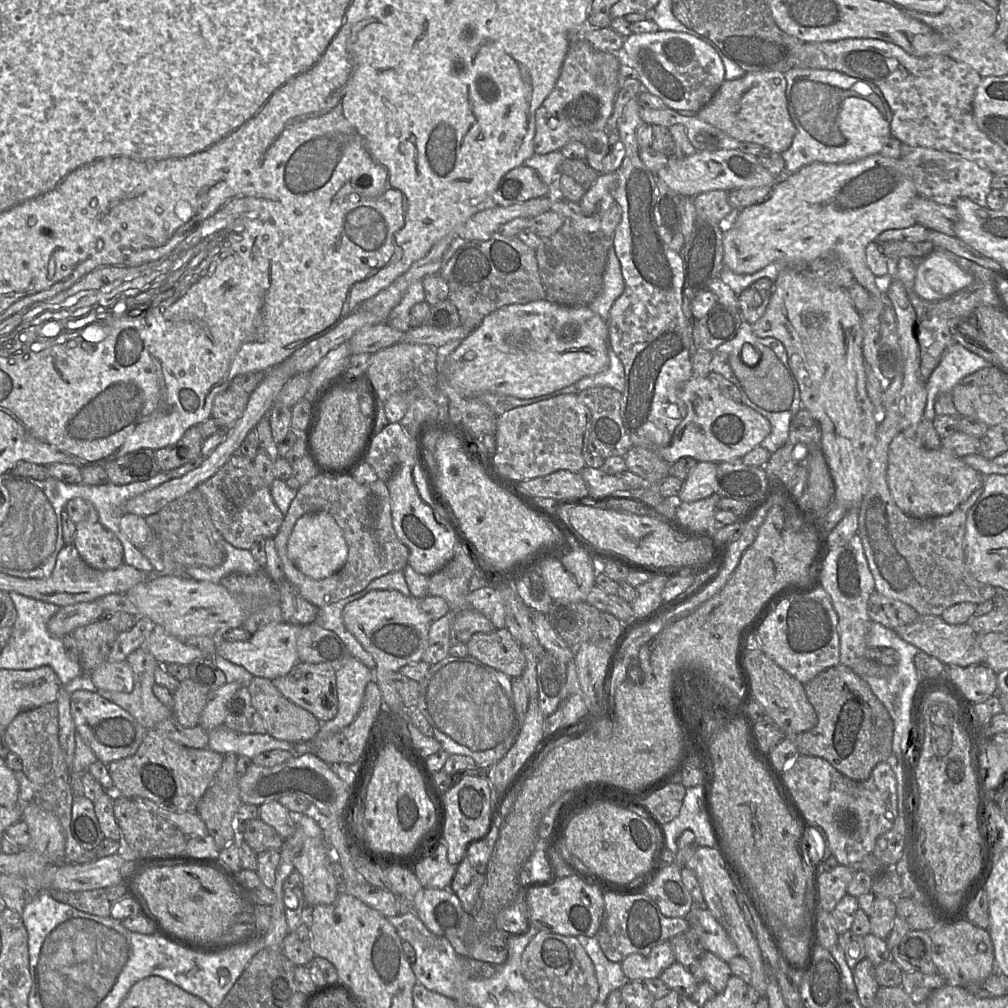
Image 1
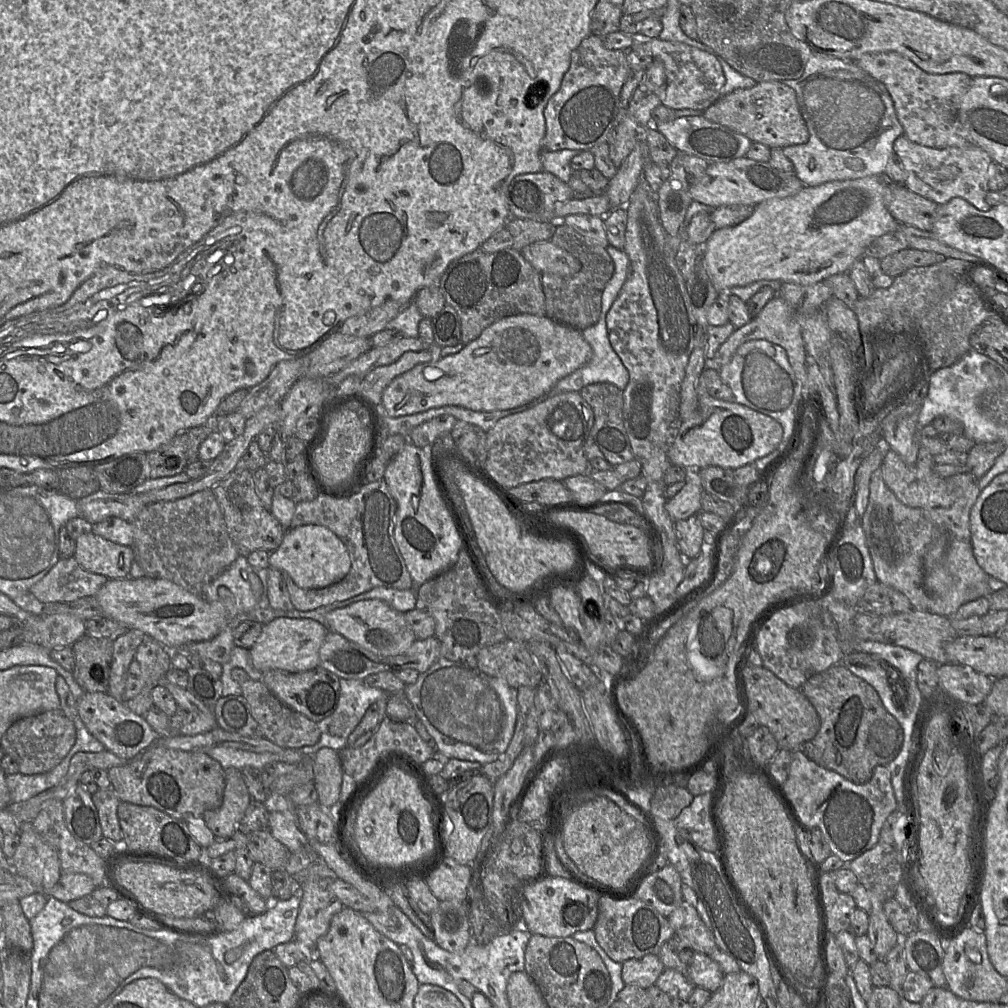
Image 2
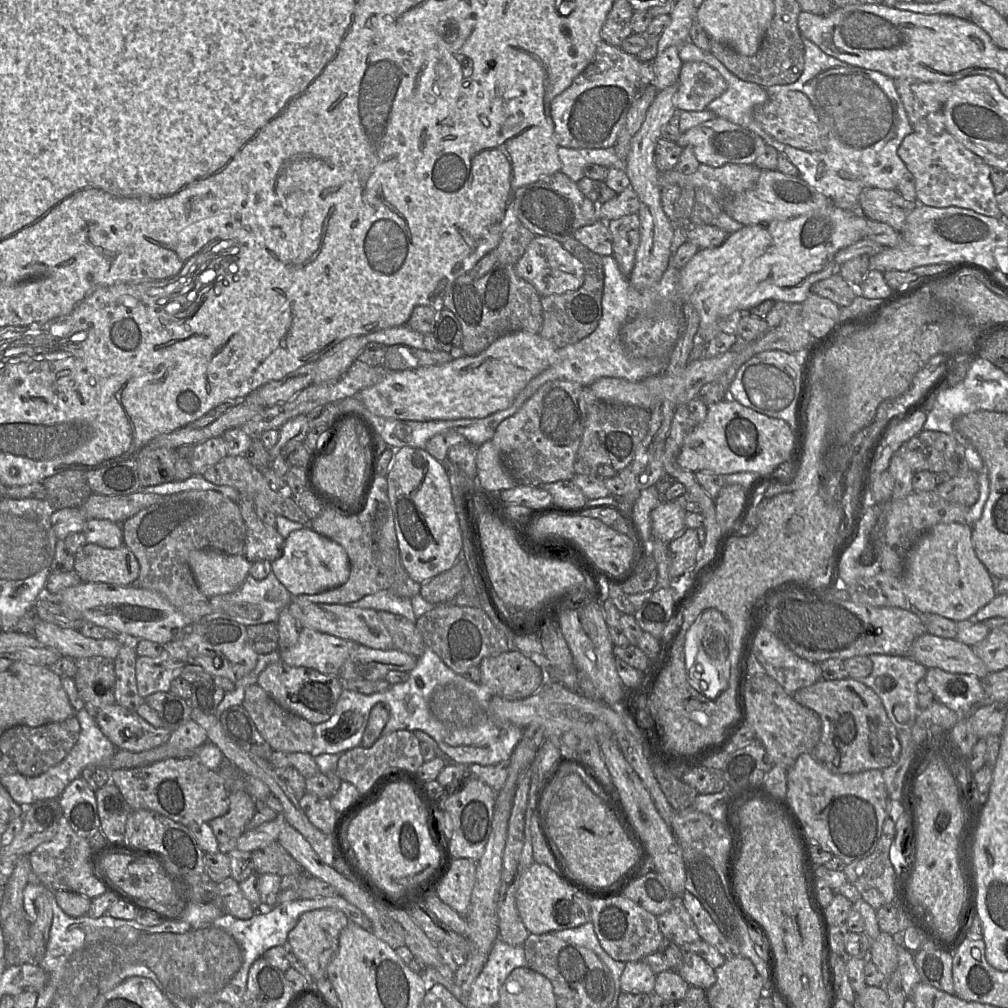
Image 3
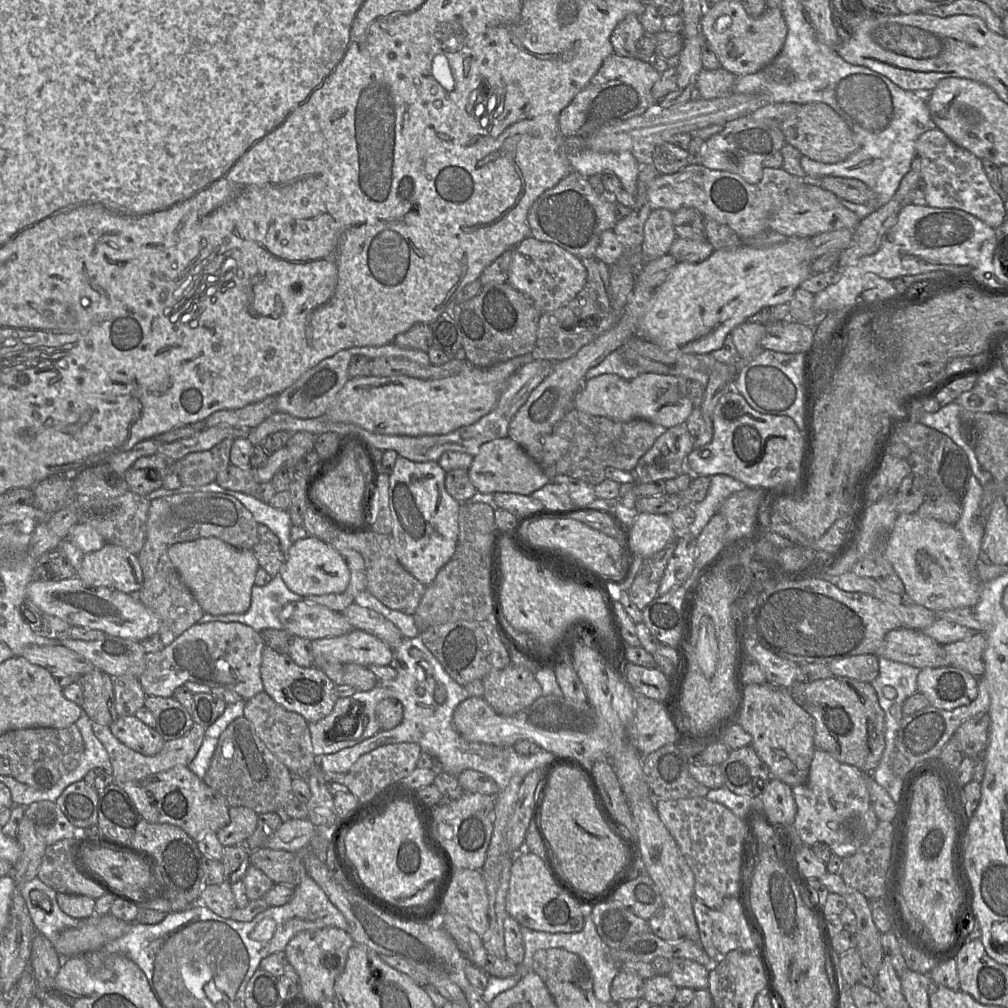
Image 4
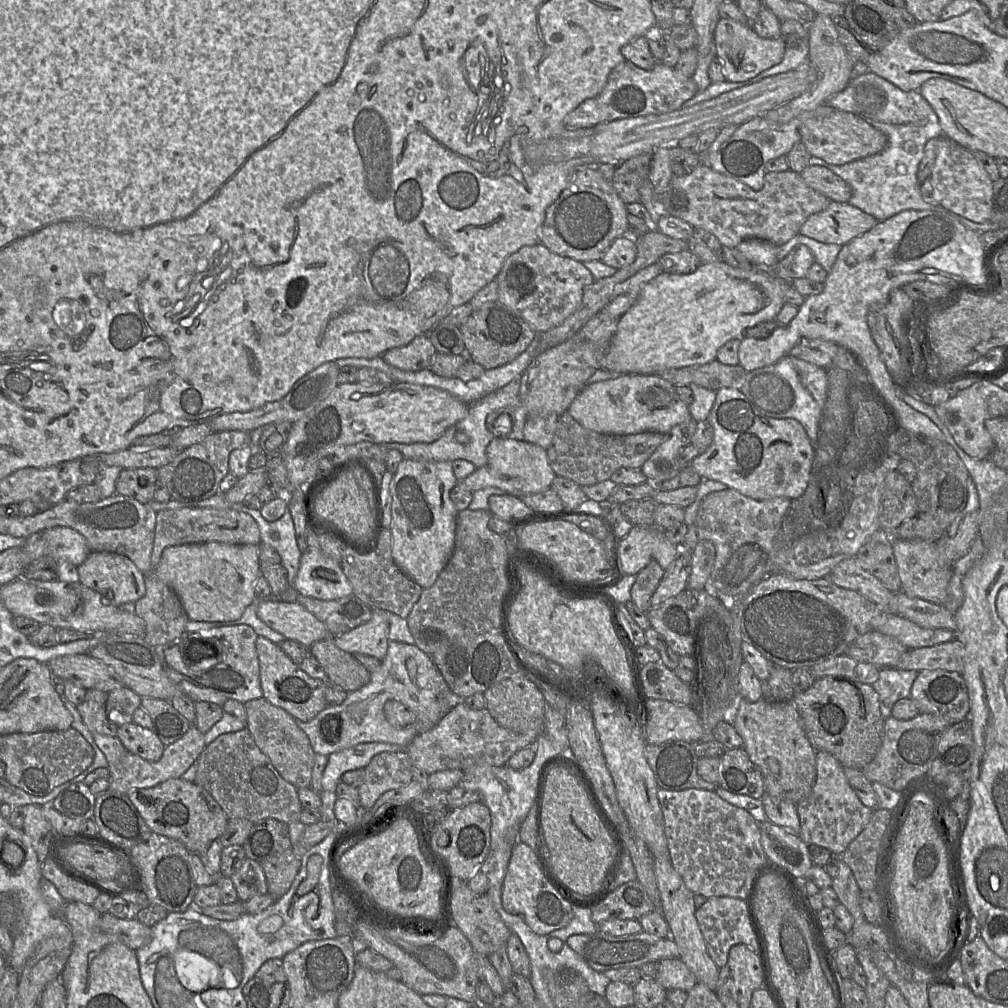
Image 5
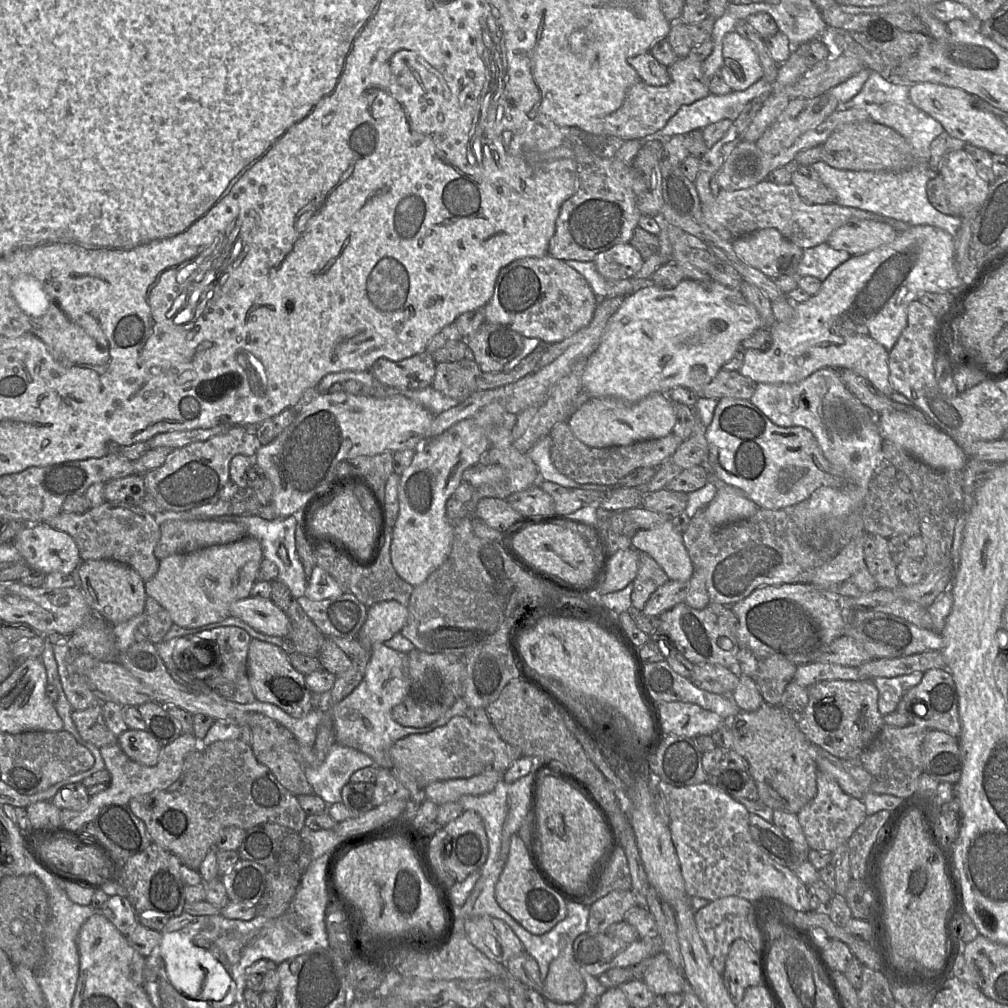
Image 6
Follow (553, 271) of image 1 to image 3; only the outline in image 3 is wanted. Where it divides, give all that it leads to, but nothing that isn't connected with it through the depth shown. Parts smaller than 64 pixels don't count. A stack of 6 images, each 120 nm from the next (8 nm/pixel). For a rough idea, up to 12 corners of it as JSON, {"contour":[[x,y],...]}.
{"contour":[[574,237],[561,245],[583,264],[577,290],[541,297],[539,335],[557,348],[595,331],[602,256]]}

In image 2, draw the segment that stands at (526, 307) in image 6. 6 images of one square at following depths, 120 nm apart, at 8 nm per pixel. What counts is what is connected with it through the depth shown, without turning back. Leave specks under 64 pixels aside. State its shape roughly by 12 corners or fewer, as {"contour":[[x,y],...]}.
{"contour":[[550,240],[522,255],[540,274],[570,277],[578,259]]}

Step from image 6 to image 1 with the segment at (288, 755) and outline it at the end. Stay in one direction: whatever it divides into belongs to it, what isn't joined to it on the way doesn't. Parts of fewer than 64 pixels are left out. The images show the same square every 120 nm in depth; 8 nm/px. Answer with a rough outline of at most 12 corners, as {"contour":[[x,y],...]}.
{"contour":[[253,677],[252,705],[273,738],[312,740],[320,721],[286,699],[272,680]]}

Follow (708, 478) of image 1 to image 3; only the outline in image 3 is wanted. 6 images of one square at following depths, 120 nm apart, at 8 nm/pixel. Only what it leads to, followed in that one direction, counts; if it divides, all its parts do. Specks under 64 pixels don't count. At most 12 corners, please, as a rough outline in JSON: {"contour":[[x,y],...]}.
{"contour":[[676,501],[650,514],[652,537],[669,544],[686,528]]}

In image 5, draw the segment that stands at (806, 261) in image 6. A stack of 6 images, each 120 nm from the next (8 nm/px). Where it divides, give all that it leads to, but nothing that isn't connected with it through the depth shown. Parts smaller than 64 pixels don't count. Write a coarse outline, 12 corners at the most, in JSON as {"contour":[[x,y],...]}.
{"contour":[[798,234],[778,246],[782,260],[795,246],[807,246],[827,272],[842,250]]}

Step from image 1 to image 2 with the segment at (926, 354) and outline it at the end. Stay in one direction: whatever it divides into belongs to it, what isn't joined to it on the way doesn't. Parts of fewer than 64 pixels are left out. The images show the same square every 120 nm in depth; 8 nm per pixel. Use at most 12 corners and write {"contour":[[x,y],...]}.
{"contour":[[952,257],[859,297],[863,336],[920,333],[930,371],[905,400],[920,409],[932,374],[970,351],[990,317]]}

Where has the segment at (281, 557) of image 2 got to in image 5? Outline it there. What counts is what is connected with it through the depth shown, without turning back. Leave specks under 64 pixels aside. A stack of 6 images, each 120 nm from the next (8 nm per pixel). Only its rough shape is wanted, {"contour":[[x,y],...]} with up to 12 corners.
{"contour":[[310,546],[292,587],[320,600],[353,594],[341,564]]}

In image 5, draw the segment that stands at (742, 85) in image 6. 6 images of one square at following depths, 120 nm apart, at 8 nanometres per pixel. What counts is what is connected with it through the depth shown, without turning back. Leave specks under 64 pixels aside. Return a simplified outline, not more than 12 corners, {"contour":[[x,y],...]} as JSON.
{"contour":[[721,17],[713,40],[726,80],[777,65],[787,43]]}

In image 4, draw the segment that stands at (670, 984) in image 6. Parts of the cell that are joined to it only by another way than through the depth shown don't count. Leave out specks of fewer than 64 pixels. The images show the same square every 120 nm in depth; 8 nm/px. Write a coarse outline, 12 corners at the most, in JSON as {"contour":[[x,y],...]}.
{"contour":[[670,960],[668,976],[678,988],[708,989],[709,967]]}

